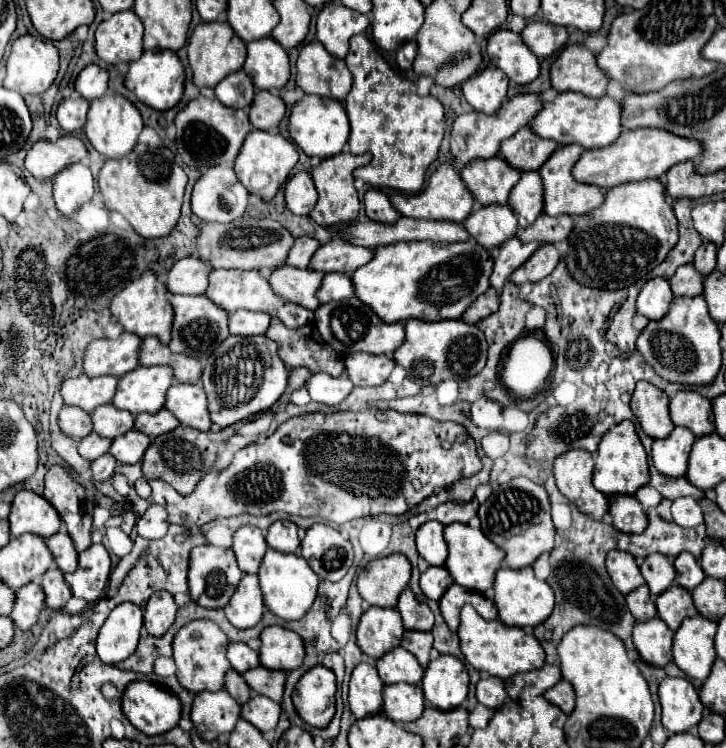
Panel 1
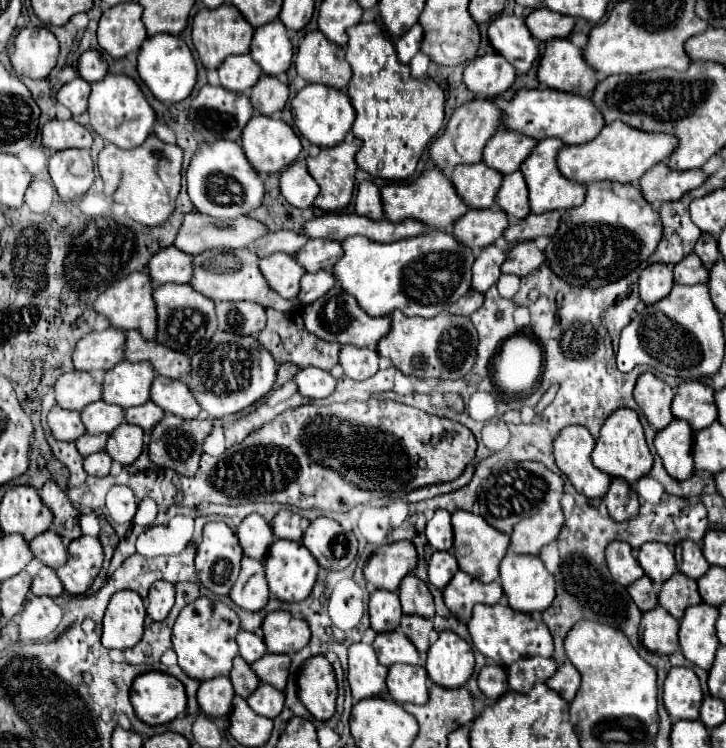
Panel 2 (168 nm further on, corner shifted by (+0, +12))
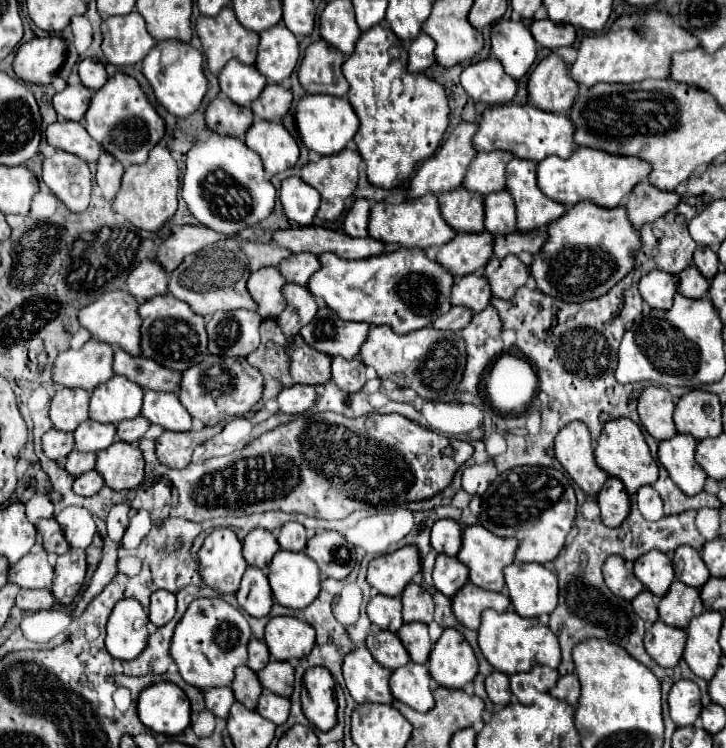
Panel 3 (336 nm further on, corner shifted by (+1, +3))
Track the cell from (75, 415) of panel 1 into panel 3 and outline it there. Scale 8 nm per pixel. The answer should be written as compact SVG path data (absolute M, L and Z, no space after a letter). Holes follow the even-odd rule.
M51 429L43 435L43 453L51 461L63 461L73 451L73 433L57 433Z

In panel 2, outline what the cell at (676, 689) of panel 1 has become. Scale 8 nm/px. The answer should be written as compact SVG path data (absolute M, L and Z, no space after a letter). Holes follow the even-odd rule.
M672 668L664 680L664 706L672 718L698 720L702 706L702 688L690 668Z

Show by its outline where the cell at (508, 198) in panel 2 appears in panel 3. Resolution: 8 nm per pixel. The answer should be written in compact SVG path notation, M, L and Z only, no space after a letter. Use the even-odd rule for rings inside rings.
M491 193L483 197L485 207L485 231L491 235L501 233L515 233L517 221L515 221L515 209L513 201L509 201L509 193Z

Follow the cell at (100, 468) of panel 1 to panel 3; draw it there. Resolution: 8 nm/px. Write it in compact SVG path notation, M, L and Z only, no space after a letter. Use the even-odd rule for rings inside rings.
M89 471L89 473L85 473L85 475L81 475L81 477L75 479L73 491L75 491L77 495L89 497L89 495L95 495L103 485L105 485L105 483L103 483L103 477L101 477L97 471Z

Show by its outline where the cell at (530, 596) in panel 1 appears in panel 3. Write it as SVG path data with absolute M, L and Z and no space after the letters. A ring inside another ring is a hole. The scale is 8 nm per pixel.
M515 561L505 567L505 583L515 611L523 617L539 617L557 607L559 579L543 565Z

